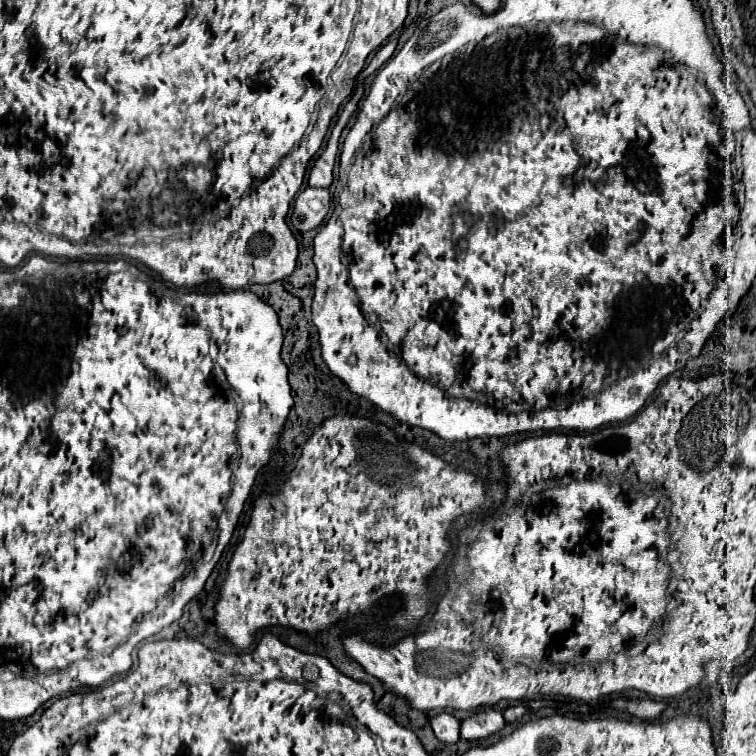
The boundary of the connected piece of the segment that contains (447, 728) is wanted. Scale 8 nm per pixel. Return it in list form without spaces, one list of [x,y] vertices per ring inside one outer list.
[[[441,713],[441,715],[433,717],[431,727],[433,727],[437,739],[443,743],[457,743],[461,737],[461,723],[449,713]]]

